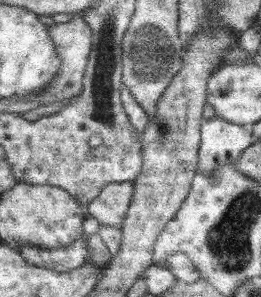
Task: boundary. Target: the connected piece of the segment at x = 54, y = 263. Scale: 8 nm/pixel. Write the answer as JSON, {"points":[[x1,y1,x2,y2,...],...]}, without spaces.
{"points":[[84,236,73,241,69,246,49,250,24,244,20,253,29,264,55,272,69,272,74,268,82,267,89,256,88,244]]}

